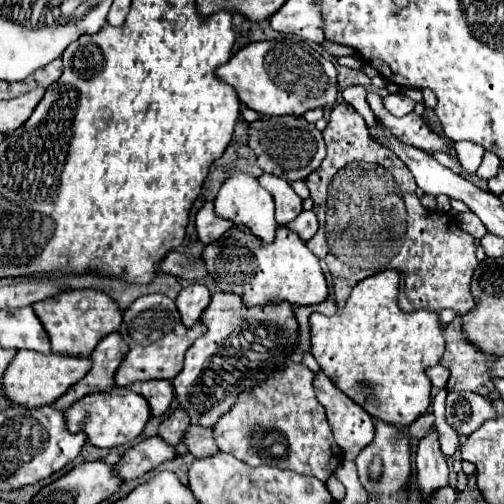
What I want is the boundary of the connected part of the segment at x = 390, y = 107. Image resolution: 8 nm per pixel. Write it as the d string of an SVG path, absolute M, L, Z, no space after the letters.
M395 93L395 95L383 97L383 107L385 107L391 115L401 117L401 115L409 115L409 113L415 109L415 101L409 99L409 97L403 95L403 93Z

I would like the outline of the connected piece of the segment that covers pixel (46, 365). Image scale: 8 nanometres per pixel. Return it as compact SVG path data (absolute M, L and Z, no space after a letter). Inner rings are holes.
M23 349L23 351L17 351L15 359L7 367L1 389L11 403L23 405L27 409L35 409L41 405L55 403L71 385L83 379L83 375L87 375L89 367L91 367L89 357L69 357L69 355L57 355L57 353L43 355L43 353Z

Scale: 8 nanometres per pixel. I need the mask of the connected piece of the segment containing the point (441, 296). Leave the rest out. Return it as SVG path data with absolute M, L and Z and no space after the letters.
M337 105L331 111L327 129L323 131L327 143L327 157L321 167L307 177L307 187L313 199L313 211L319 219L319 231L307 241L307 247L327 263L333 277L333 293L337 305L343 307L351 295L351 289L369 275L383 269L397 269L403 277L403 291L399 293L401 311L441 311L453 309L459 315L465 315L475 307L469 285L473 271L477 267L473 237L465 233L457 219L447 213L427 211L415 195L415 179L407 165L397 159L397 155L379 143L375 143L367 131L365 119L351 105Z

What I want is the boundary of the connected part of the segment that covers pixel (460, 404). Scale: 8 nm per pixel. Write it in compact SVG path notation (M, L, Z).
M471 391L447 393L447 423L459 435L471 435L485 421L495 417L495 407L487 397Z

